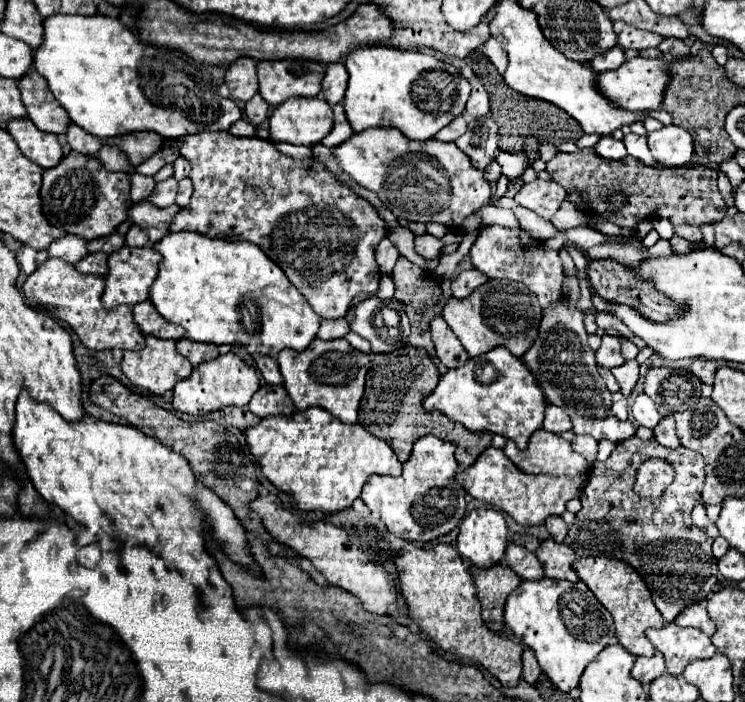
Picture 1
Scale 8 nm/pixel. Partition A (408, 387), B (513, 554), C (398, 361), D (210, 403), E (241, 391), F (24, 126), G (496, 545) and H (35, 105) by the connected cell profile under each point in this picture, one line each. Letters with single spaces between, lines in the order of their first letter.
A C
B
D E
F
G
H

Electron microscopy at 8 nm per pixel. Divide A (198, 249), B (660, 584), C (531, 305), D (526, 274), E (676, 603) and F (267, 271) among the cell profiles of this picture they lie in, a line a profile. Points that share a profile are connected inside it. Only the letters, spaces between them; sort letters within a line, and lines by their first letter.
A F
B E
C
D

